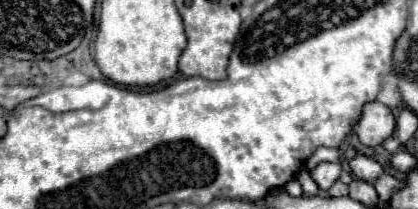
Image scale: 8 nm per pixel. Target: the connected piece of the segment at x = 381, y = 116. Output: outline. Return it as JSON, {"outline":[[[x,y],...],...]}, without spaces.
{"outline":[[[366,102],[358,120],[358,138],[364,146],[380,146],[396,128],[394,114],[380,102]]]}

